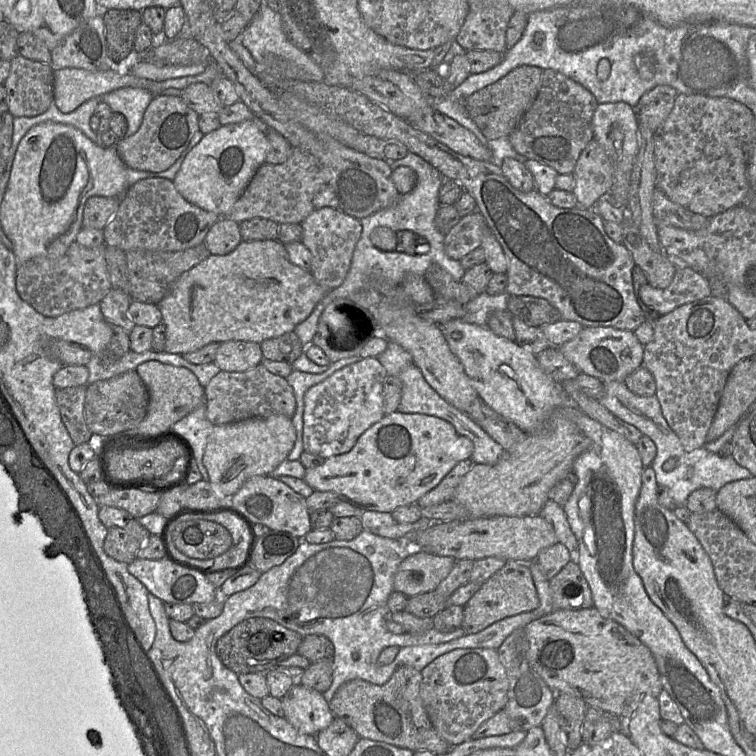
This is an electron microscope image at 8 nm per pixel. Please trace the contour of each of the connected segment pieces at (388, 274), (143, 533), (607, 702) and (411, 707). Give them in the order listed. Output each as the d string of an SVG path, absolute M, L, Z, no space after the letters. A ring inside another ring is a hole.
M410 151L404 158L389 162L392 170L399 166L412 168L416 173L416 184L410 192L401 194L391 206L360 220L362 233L356 244L351 266L344 282L338 288L330 290L315 306L309 317L294 329L304 347L312 343L322 312L335 299L348 298L366 289L384 289L389 290L388 293L395 293L396 288L407 274L424 277L425 271L432 264L437 264L445 269L456 281L460 281L466 272L460 260L452 259L446 254L445 235L438 230L435 224L435 216L440 207L439 191L445 180L442 174L422 157ZM377 227L387 227L396 232L397 237L403 236L403 243L393 251L383 251L377 248L370 238L372 231Z
M132 519L124 527L108 528L104 549L113 559L129 564L137 558L138 551L147 542L150 535L149 531L137 519Z
M594 606L580 610L555 609L526 625L524 632L527 661L555 694L571 694L581 698L588 707L608 711L620 718L631 718L645 697L658 698L663 690L657 664L649 648Z
M400 666L383 685L375 685L361 679L342 684L329 708L334 717L342 719L359 736L384 742L399 748L430 751L436 755L448 753L452 747L433 727L420 697L421 672L409 666Z

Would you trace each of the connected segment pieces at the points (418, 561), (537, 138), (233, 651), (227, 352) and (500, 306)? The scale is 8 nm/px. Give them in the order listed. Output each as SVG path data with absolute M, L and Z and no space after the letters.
M413 549L398 566L393 589L407 597L434 591L452 570L455 560Z
M544 69L539 93L508 139L514 150L552 167L558 174L571 174L586 145L593 138L592 118L598 101L575 80L554 69Z
M248 618L221 636L216 654L221 662L237 674L265 673L297 653L302 636L269 618Z
M224 341L216 352L214 363L223 371L242 372L263 360L260 344L252 341Z
M507 291L497 295L480 293L464 305L465 315L459 319L471 324L485 326L493 312L508 310L507 303L510 296Z

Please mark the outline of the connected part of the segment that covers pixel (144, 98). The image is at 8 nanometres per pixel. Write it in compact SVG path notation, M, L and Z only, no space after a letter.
M123 87L104 94L102 101L110 106L112 112L118 112L125 116L128 123L127 133L135 133L153 98L153 94L148 89Z

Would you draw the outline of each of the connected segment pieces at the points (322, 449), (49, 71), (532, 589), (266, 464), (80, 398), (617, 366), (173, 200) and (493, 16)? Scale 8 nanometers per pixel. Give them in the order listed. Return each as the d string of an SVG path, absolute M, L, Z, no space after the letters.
M376 357L363 358L308 389L304 396L304 451L324 460L349 452L358 438L385 416L383 384L386 377L386 370Z
M17 55L3 84L14 117L40 115L54 100L54 70L46 63Z
M509 560L481 585L463 607L463 621L460 628L465 634L475 634L497 621L533 611L538 606L539 597L528 564Z
M281 414L214 425L203 455L209 482L223 498L230 499L246 480L257 475L269 475L287 459L295 441L296 431L291 418Z
M86 386L55 389L55 400L62 422L75 446L88 443L91 431L84 419Z
M583 327L574 339L558 348L580 373L594 376L601 382L623 382L643 363L644 345L630 330L613 327Z
M146 178L129 186L123 198L119 198L119 206L116 213L103 229L104 243L124 252L130 250L150 251L181 251L204 242L204 238L211 226L220 217L203 210L187 200L176 190L173 181L166 178Z
M508 4L470 10L455 38L459 50L504 52L507 49L506 31L514 13Z

